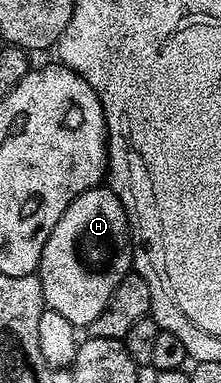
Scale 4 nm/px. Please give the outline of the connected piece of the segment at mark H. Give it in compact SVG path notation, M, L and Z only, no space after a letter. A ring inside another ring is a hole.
M100 184L77 196L65 208L61 220L57 220L57 228L45 240L45 248L41 252L38 275L43 285L43 301L46 309L61 312L65 320L69 320L77 328L86 328L90 322L97 320L101 312L105 312L105 304L109 304L109 296L121 284L126 274L132 273L131 228L127 220L126 208L118 195L106 185Z

